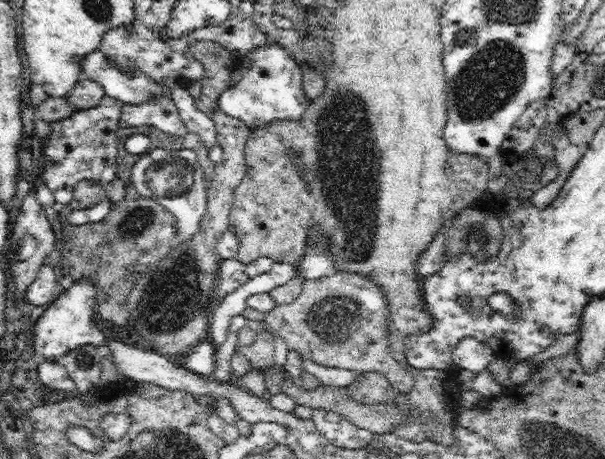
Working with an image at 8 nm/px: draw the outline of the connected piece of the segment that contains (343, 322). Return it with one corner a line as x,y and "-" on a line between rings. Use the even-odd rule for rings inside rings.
337,271
315,280
305,279
302,291
292,303
277,303
272,311
264,313
264,319
277,335
283,337
288,349
298,351
302,359
311,359
314,363
326,367
361,372
379,371
384,374
394,391
408,393
414,387
415,381
405,366
400,365
391,356
387,329
388,304
389,301
382,288
367,275

